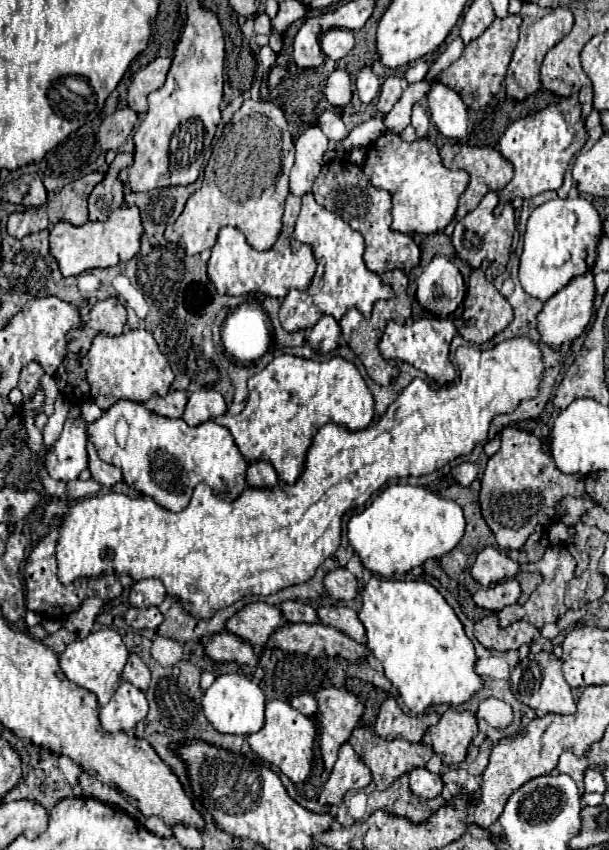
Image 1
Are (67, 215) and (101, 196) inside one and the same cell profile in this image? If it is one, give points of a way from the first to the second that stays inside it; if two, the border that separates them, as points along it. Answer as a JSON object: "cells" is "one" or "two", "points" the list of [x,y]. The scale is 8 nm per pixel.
{"cells":"two","points":[[89,220],[88,199],[94,187],[104,179],[104,174]]}

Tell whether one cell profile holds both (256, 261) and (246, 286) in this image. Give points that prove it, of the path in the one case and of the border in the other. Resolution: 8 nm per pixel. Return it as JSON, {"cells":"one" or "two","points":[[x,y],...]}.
{"cells":"one","points":[[260,265]]}

